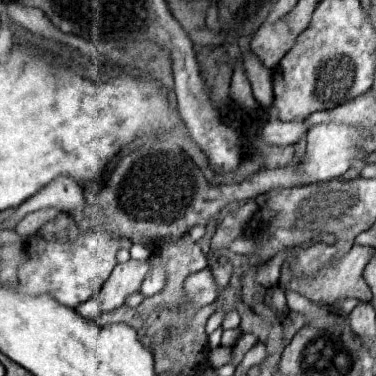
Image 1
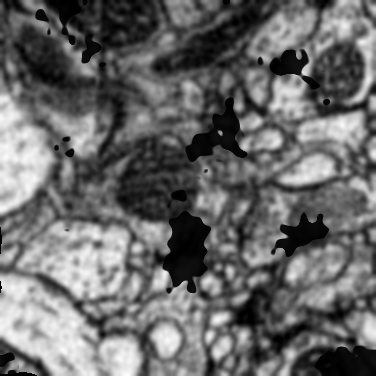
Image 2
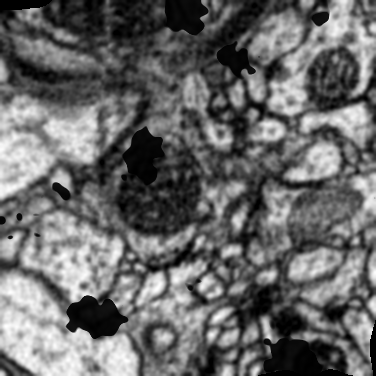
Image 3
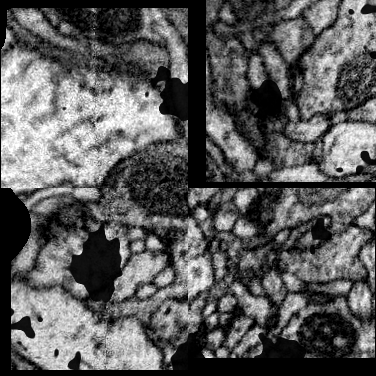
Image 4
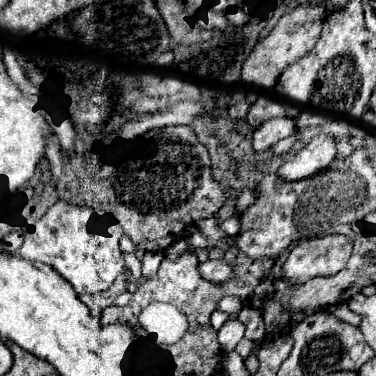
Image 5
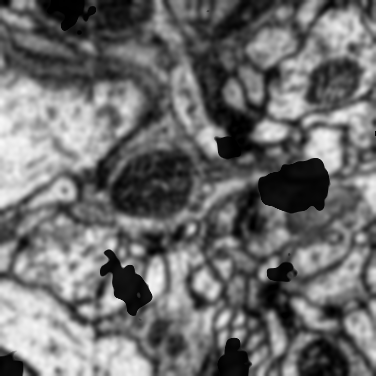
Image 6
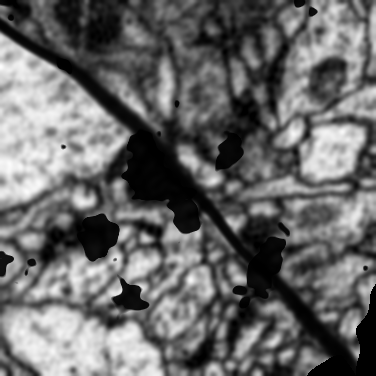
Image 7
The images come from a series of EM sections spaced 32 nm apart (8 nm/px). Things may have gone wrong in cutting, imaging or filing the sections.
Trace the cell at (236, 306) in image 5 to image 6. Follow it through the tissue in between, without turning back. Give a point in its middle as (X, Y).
(224, 319)

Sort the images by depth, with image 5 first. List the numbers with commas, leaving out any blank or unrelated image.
5, 2, 3, 6, 1, 4, 7

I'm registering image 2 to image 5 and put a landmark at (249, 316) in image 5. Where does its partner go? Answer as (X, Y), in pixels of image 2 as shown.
(238, 331)

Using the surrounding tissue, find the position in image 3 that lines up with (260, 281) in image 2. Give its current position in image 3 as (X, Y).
(263, 279)

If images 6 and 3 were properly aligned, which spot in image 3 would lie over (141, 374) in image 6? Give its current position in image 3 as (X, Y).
(132, 366)

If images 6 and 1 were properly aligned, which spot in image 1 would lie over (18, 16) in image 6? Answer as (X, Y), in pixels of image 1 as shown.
(25, 14)

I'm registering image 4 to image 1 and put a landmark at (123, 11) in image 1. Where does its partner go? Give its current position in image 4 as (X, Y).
(120, 16)

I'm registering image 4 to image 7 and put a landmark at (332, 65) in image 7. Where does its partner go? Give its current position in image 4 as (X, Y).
(363, 62)

